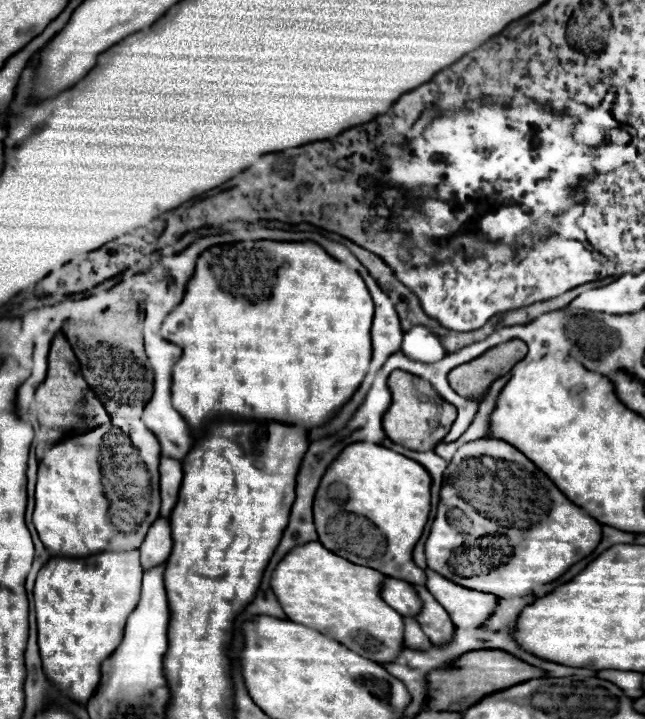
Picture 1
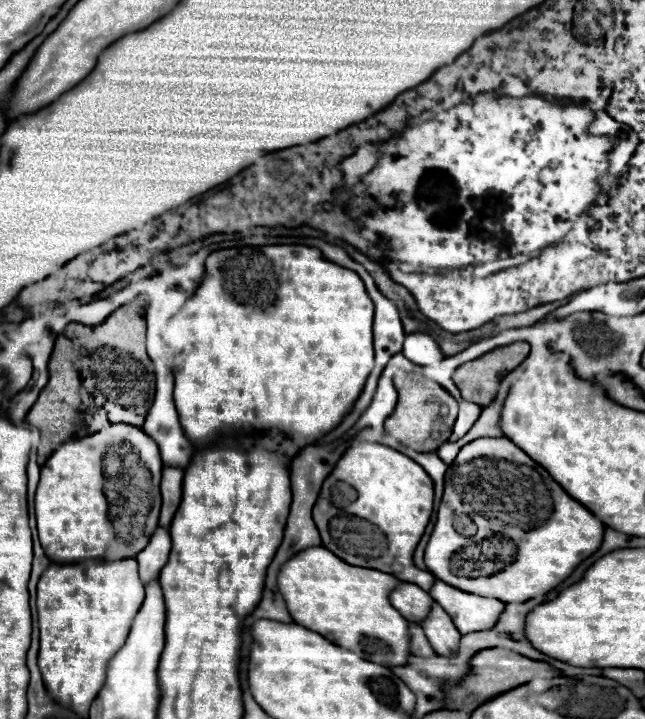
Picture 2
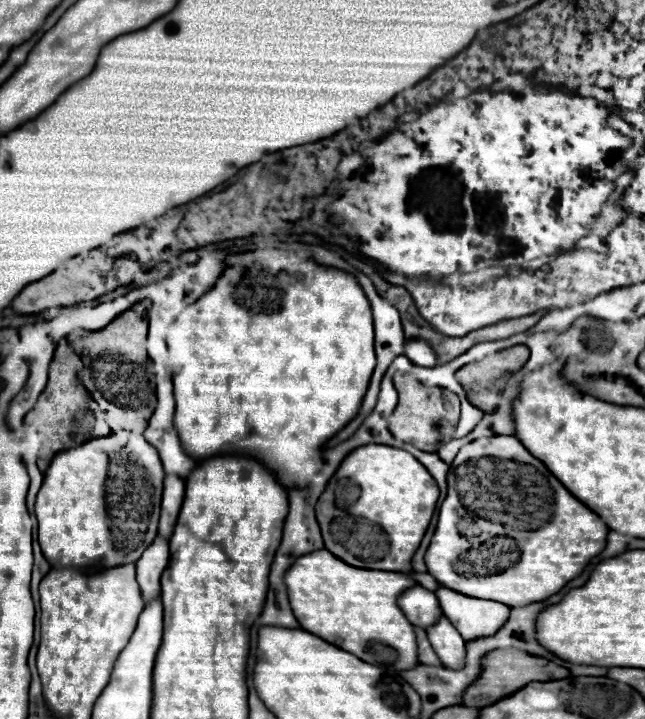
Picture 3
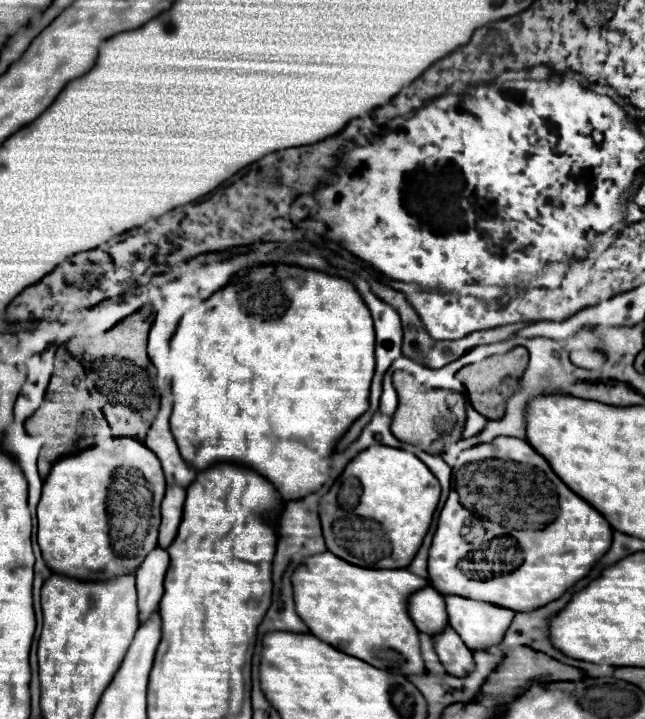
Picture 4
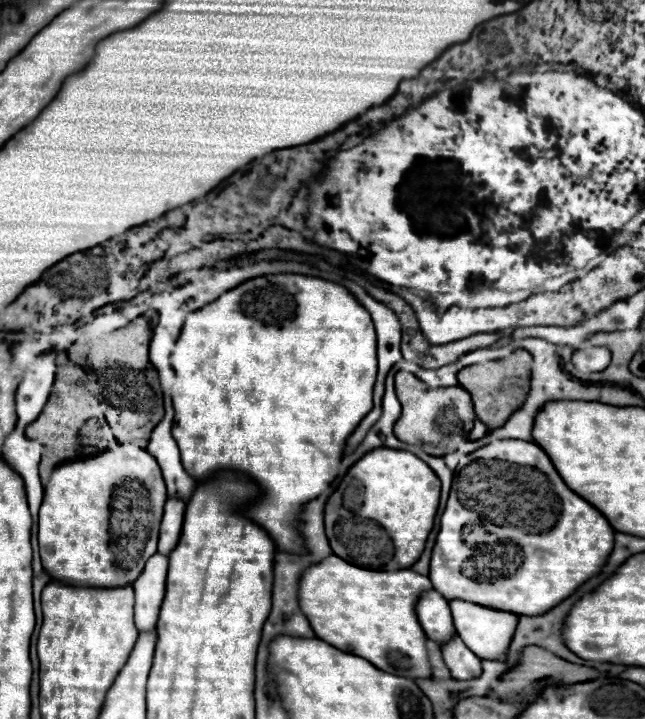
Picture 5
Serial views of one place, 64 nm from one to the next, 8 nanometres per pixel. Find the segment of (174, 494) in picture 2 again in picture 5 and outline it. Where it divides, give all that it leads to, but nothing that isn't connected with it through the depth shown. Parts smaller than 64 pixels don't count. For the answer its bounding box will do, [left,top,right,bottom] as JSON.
[158,496,186,554]

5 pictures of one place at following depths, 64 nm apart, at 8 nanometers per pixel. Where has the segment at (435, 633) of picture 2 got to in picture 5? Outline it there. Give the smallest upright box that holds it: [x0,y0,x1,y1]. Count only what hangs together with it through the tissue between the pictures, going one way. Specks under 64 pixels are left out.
[440,636,480,678]

